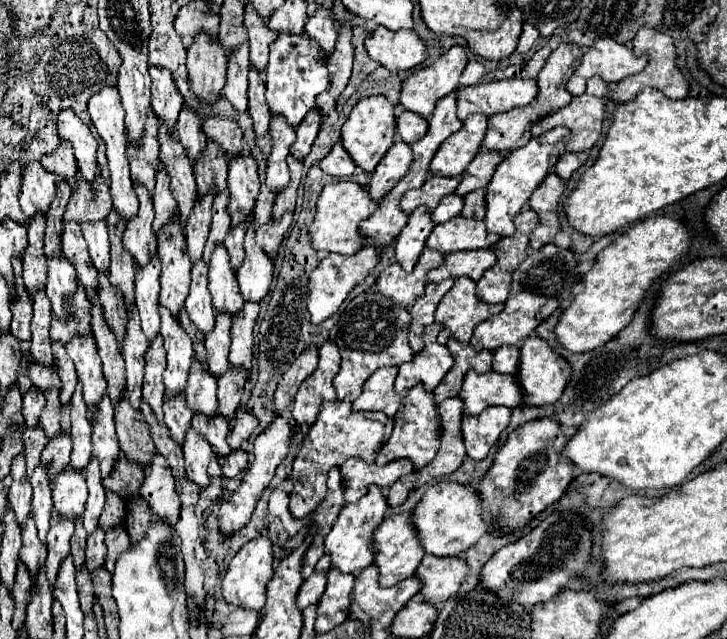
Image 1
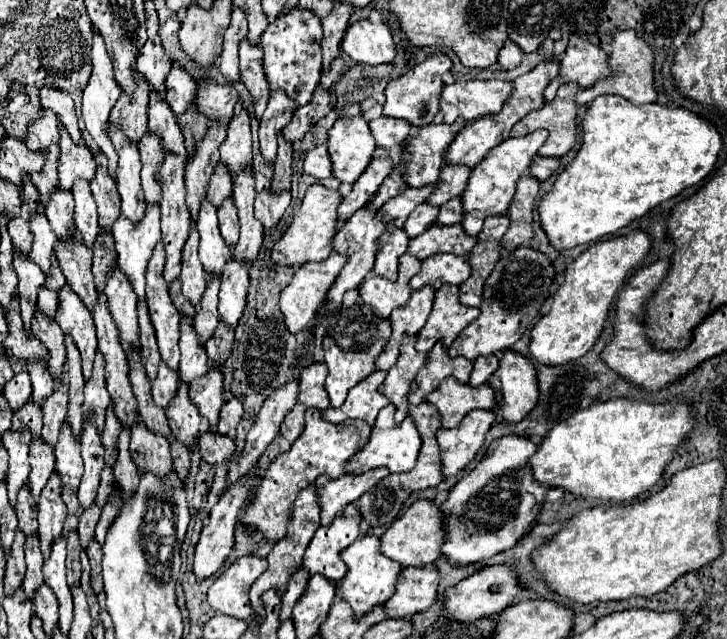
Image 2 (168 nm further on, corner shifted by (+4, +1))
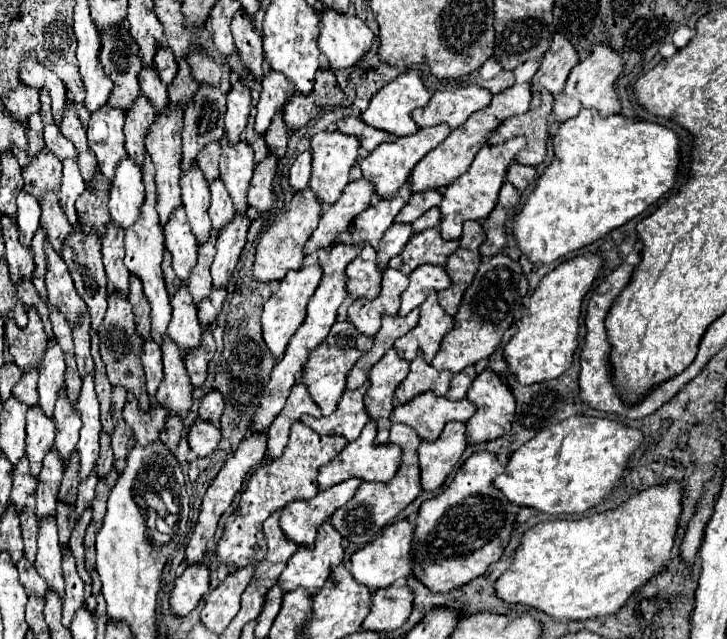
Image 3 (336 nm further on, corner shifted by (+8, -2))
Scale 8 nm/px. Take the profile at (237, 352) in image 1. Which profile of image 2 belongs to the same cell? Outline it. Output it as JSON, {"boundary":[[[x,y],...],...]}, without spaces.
{"boundary":[[[236,260],[228,262],[222,272],[220,282],[220,320],[222,324],[236,328],[238,320],[246,310],[246,296],[250,288],[250,276],[246,264],[238,264]]]}

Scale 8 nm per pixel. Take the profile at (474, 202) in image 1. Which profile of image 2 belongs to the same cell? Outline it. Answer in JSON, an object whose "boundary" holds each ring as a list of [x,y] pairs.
{"boundary":[[[454,198],[446,204],[440,206],[440,214],[436,218],[438,224],[452,224],[452,222],[462,222],[464,218],[464,208],[462,208],[462,198]]]}

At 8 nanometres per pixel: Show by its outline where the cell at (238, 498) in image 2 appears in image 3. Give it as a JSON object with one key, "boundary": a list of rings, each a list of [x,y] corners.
{"boundary":[[[190,565],[184,575],[176,579],[174,589],[170,593],[170,609],[176,617],[186,617],[198,605],[202,595],[208,591],[210,571],[206,565]]]}

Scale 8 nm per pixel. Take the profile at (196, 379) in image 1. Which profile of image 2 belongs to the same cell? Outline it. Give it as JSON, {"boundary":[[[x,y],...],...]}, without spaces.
{"boundary":[[[182,316],[180,320],[180,368],[178,368],[178,376],[184,384],[190,384],[194,378],[202,378],[208,374],[210,366],[208,366],[208,358],[206,358],[206,350],[202,350],[202,346],[196,340],[196,332],[192,322]]]}

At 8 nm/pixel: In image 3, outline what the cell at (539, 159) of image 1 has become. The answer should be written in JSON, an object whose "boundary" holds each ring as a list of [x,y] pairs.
{"boundary":[[[514,137],[500,145],[484,145],[480,153],[474,157],[472,165],[466,173],[462,173],[454,183],[444,187],[440,209],[440,235],[444,239],[458,239],[462,235],[462,223],[468,219],[482,221],[498,203],[498,191],[506,179],[506,169],[514,161],[514,155],[526,145],[524,137]]]}

